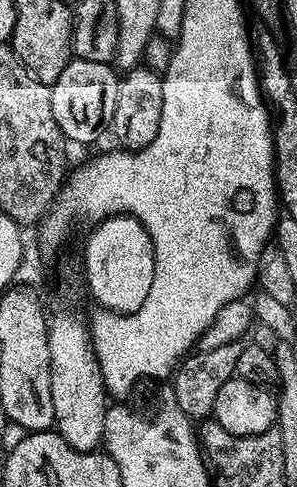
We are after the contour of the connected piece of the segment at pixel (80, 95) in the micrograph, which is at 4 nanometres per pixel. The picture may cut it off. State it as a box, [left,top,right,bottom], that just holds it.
[50,57,119,143]

